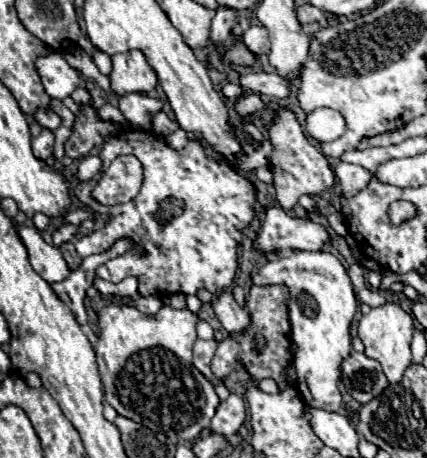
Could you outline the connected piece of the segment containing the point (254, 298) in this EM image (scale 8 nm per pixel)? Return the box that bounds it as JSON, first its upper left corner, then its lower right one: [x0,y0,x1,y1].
[212,285,292,389]

